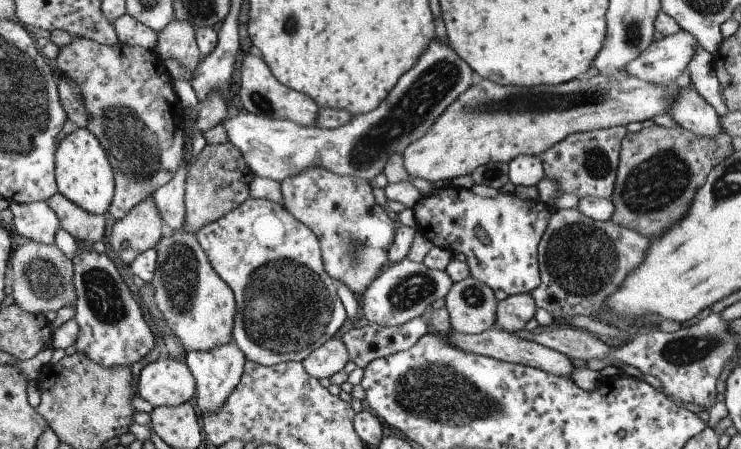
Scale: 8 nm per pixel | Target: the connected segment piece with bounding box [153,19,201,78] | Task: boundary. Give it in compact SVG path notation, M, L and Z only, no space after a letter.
M171 19L158 33L153 52L164 61L175 58L185 66L184 78L196 69L201 54L194 39L194 28L186 20Z

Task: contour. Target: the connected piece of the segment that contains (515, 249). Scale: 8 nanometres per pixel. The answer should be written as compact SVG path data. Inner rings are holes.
M441 183L433 187L432 192L428 195L425 194L412 206L413 218L415 221L415 232L424 236L428 241L431 241L436 247L448 250L455 254L464 254L465 262L467 263L467 268L471 277L483 284L486 284L492 291L503 290L507 295L518 295L521 293L530 293L540 282L540 276L538 271L538 258L537 258L537 247L541 235L546 230L546 224L548 223L548 218L551 216L551 209L546 204L543 204L539 200L529 200L522 201L519 200L514 194L512 195L501 195L498 193L493 198L489 197L479 197L471 193L471 189L466 189L463 187L455 187L450 183Z

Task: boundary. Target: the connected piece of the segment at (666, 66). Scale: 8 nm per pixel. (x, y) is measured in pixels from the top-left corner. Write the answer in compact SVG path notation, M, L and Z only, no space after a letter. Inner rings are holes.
M686 30L655 38L625 66L629 76L654 85L674 81L696 53L698 42Z

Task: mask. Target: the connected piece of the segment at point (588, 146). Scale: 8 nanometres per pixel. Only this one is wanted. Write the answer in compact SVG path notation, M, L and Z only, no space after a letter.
M624 126L571 133L541 154L542 169L558 182L560 192L581 197L609 199L613 192L621 141L627 134Z

